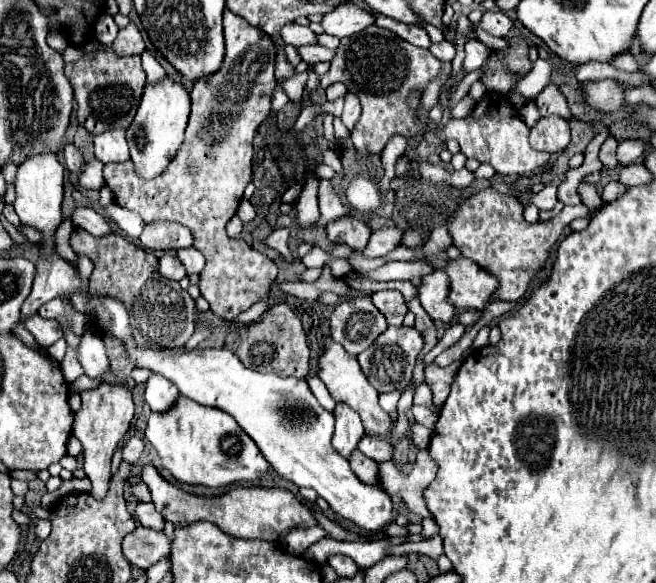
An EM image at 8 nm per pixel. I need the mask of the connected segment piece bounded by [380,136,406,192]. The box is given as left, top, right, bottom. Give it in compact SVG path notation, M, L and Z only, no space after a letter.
M392 136L392 140L382 150L382 166L384 166L384 178L380 182L380 188L386 192L390 186L390 180L394 178L394 164L396 158L406 150L406 138L404 136Z

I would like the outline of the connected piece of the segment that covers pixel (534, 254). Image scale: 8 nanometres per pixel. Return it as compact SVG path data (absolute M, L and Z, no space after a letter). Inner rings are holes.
M486 188L460 204L460 208L448 218L448 230L454 238L454 246L462 252L464 258L498 276L500 288L494 296L496 300L520 300L530 288L534 276L544 268L548 254L558 244L564 228L574 218L586 214L590 214L590 210L584 204L564 206L562 214L550 222L528 224L522 216L522 206L514 196Z

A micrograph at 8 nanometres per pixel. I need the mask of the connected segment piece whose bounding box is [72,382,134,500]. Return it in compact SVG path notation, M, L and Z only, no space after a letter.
M102 384L92 390L82 390L82 408L74 414L74 426L72 434L80 440L82 444L82 454L84 454L84 472L88 480L92 482L90 496L96 500L102 500L108 492L108 484L112 478L112 454L122 440L122 436L128 432L132 416L134 416L134 402L132 402L132 392L124 384Z

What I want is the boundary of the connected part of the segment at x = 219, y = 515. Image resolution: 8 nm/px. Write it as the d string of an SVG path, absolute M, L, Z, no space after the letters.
M152 464L142 468L142 480L150 490L150 496L152 496L156 510L164 516L164 520L172 522L176 528L206 520L206 522L216 524L222 532L226 532L234 538L282 542L290 530L310 528L310 526L318 524L314 518L314 510L308 504L300 502L290 490L282 490L282 488L234 488L234 490L230 490L230 494L224 494L224 496L202 498L202 496L186 494L184 490L166 482Z

